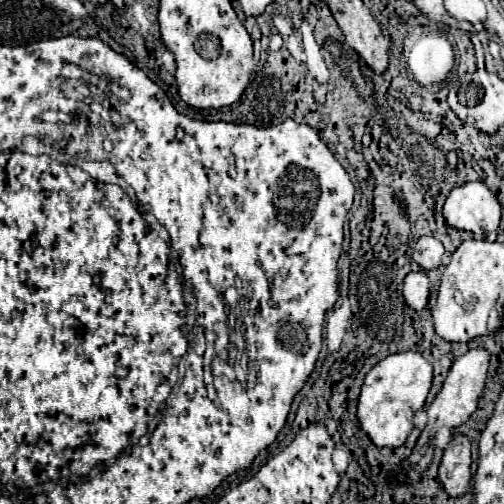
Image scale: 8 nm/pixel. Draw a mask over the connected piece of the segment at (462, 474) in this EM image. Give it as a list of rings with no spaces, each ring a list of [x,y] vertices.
[[[454,434],[450,446],[444,450],[438,478],[450,496],[462,496],[470,486],[470,440],[466,434]]]

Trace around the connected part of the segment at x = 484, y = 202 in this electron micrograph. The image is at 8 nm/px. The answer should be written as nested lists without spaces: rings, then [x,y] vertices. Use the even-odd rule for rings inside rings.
[[[468,182],[450,192],[444,204],[444,218],[456,230],[482,236],[498,228],[500,204],[484,182]]]

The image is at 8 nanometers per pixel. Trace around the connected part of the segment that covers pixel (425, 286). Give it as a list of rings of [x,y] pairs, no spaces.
[[[410,272],[404,278],[404,300],[414,310],[424,310],[428,304],[432,284],[426,272]]]

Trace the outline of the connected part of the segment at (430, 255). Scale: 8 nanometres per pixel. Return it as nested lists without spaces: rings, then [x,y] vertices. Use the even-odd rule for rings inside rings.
[[[422,236],[418,238],[418,242],[414,244],[414,252],[412,252],[412,260],[416,264],[420,264],[426,272],[432,268],[440,266],[444,254],[444,246],[440,240],[432,238],[432,236]]]

